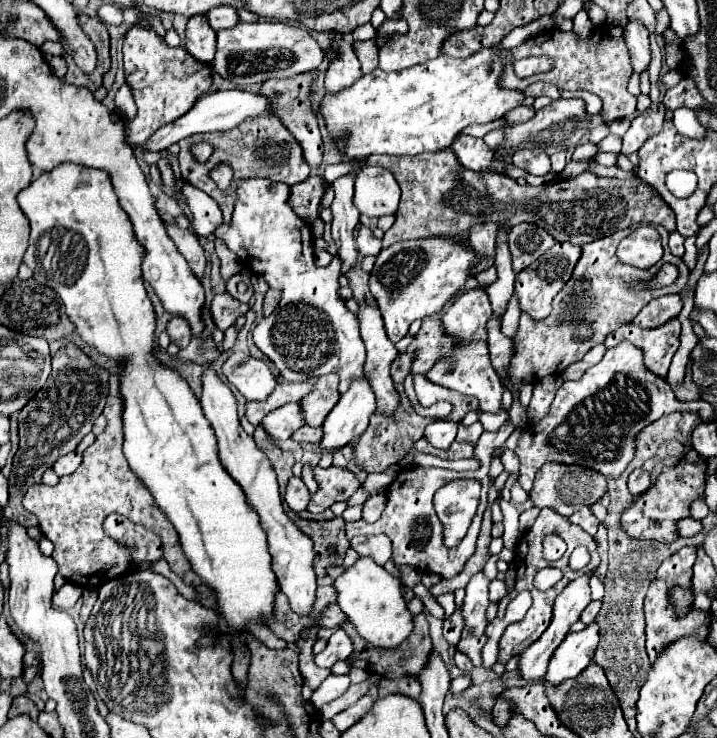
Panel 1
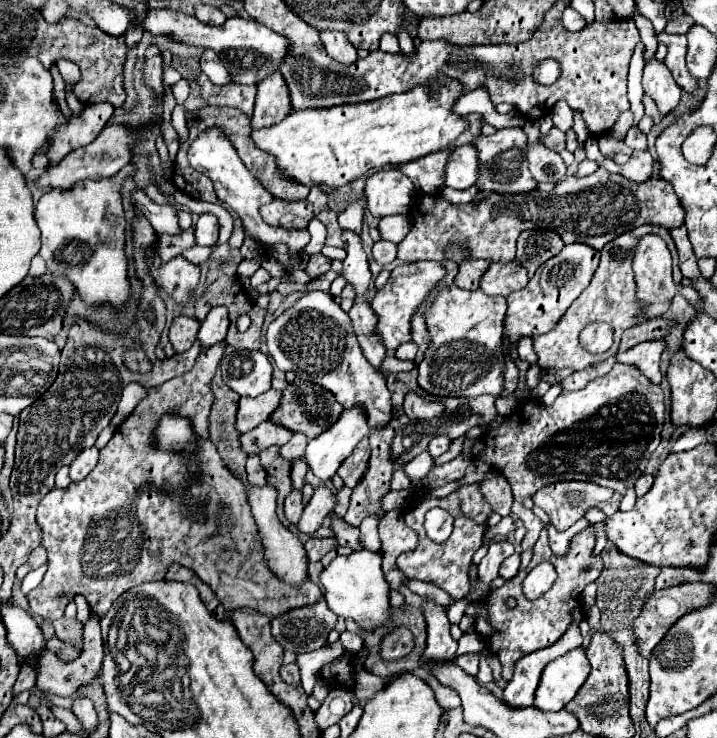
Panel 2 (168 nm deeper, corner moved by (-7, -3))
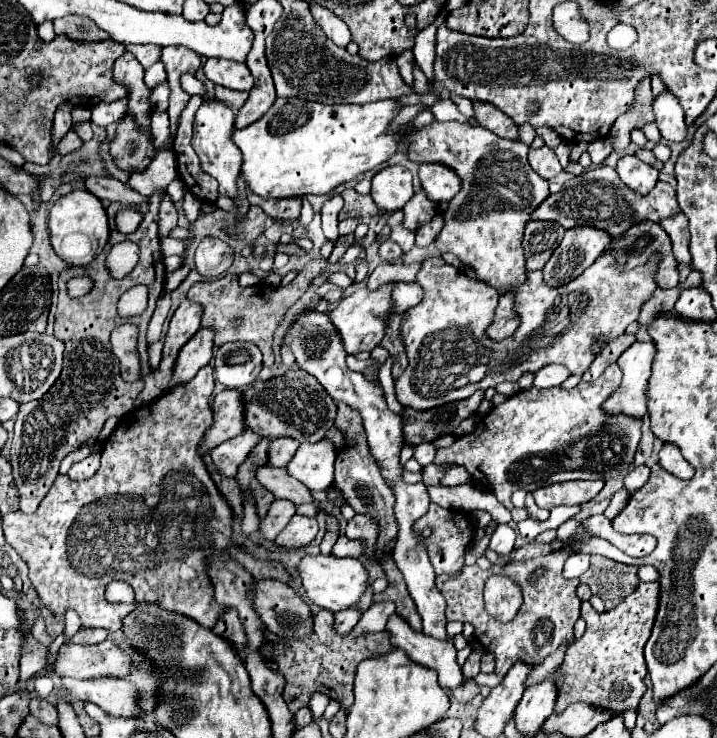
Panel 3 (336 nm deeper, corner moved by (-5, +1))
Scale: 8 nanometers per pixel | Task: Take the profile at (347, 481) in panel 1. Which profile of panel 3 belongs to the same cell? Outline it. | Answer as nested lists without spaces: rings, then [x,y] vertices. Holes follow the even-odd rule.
[[[296,513],[292,521],[286,525],[286,529],[276,537],[276,543],[290,549],[300,549],[308,545],[316,537],[316,533],[318,533],[316,519]]]

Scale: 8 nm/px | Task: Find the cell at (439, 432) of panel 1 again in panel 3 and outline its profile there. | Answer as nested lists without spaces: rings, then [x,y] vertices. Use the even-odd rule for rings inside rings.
[[[422,443],[422,445],[418,445],[418,447],[416,447],[414,457],[418,459],[418,463],[420,463],[422,467],[426,467],[426,465],[430,465],[430,463],[434,461],[436,451],[438,451],[438,447],[436,447],[434,443],[426,443],[426,445]]]

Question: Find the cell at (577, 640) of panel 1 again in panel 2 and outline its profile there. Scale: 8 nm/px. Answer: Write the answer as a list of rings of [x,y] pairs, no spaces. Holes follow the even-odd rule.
[[[574,649],[542,671],[540,687],[534,695],[534,707],[540,711],[560,711],[576,695],[590,673],[590,663],[582,649]]]

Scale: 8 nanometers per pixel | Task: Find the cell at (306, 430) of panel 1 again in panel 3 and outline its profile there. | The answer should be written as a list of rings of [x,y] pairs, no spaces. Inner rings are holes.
[[[278,437],[270,441],[270,461],[268,465],[272,467],[286,467],[290,459],[294,457],[294,451],[298,449],[298,441],[292,437]]]

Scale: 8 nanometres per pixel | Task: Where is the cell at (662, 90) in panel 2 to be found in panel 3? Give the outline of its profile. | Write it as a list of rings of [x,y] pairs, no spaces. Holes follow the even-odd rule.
[[[664,89],[656,101],[654,101],[654,115],[656,115],[656,125],[662,133],[664,139],[668,141],[682,141],[686,135],[686,121],[684,121],[684,111],[668,89]]]

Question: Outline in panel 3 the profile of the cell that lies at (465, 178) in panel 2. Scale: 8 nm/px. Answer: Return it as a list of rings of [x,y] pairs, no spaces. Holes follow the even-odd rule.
[[[422,163],[420,181],[432,201],[450,201],[462,187],[462,179],[442,163]]]

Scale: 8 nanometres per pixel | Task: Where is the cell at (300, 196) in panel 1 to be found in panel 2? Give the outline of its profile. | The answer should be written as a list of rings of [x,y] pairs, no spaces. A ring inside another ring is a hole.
[[[272,201],[260,209],[260,215],[266,223],[286,229],[304,229],[308,227],[310,219],[314,217],[312,205],[308,201],[296,201],[296,203],[284,203],[284,201]]]

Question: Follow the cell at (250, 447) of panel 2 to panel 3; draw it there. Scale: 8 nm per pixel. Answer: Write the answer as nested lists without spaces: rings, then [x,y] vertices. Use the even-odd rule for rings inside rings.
[[[246,429],[244,433],[240,433],[238,437],[232,437],[228,441],[224,441],[222,445],[212,449],[212,459],[218,471],[222,471],[226,477],[232,477],[236,473],[236,469],[246,461],[246,457],[250,455],[250,451],[262,441],[264,437]]]

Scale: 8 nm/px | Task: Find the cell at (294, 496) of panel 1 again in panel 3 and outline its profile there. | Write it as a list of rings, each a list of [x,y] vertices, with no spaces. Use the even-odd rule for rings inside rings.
[[[276,499],[268,511],[268,515],[260,523],[260,531],[264,539],[276,539],[276,535],[288,525],[288,521],[294,517],[296,507],[286,499]]]

